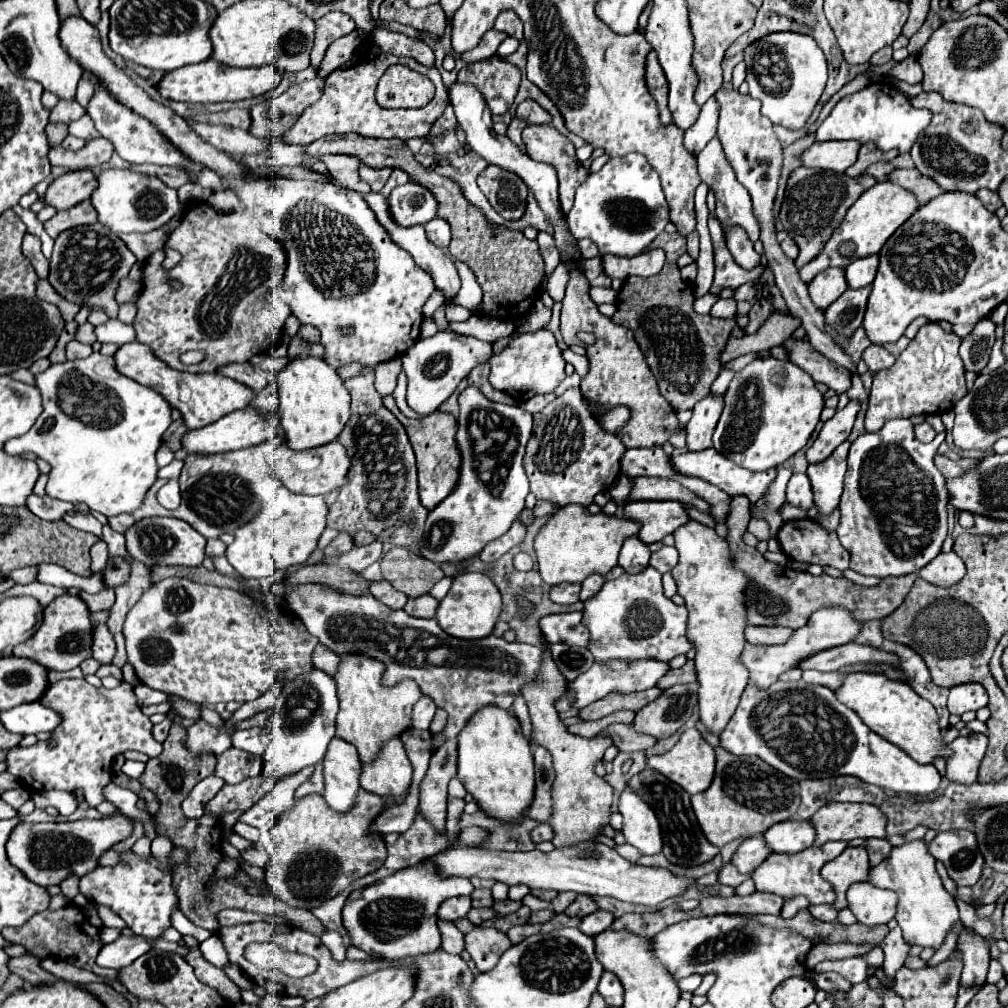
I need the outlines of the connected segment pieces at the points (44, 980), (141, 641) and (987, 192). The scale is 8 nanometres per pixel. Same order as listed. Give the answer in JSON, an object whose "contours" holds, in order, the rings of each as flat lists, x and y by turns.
{"contours":[[[31,955,11,957,9,963,7,963,7,967,9,967,11,973,17,973,25,981,29,981,31,985,47,985,47,983,55,983,57,981,47,971,43,971,39,967,39,959,37,957,31,957]],[[167,577,153,583,135,607,127,613,123,635,127,643,127,659,133,665,139,681,151,689,181,695,189,701,209,705,227,701,251,701,271,689,279,673,285,673,285,681,313,669,311,653,319,641,311,637,305,625,287,607,281,609,281,625,273,621,273,613,257,613,257,601,245,597,233,589,221,589,207,583,195,583,185,577]],[[979,189,977,193,975,193,979,199,981,199,981,203,989,209,989,211,997,211,1003,203,1001,203,1001,199,999,199,999,195,995,193,995,191,991,191,991,189]]]}

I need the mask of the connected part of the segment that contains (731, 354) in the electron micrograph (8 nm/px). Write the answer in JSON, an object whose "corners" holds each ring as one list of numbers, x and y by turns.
{"corners":[[775,311,757,333,745,335,741,339,731,337,727,343,727,349,723,351,721,363,727,363,727,361,731,361,739,355,745,355,749,351,769,351,771,347,783,345,797,327,799,327,797,317,781,315,779,311]]}

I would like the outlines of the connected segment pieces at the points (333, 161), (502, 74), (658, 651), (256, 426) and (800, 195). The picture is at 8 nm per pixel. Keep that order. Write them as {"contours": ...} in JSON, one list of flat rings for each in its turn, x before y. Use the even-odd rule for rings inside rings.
{"contours":[[[323,155,321,163,327,165,327,169,331,171,335,183,349,187,353,191,369,191,369,185,363,183,357,175,357,169,361,165,361,159,355,155]],[[499,55,471,63,457,73,457,83,471,83,485,97,487,107,495,115,509,111,517,89,521,71,517,65,507,63]],[[647,567,637,575,623,573,619,579,607,581,601,591,589,597,583,605,581,623,589,629,591,641,587,649,593,653,595,663,613,659,627,663,639,659,671,661,693,647,687,637,687,607,675,605,663,595,661,573,653,567]],[[245,407,241,411,233,411,225,417,221,417,219,421,201,427,201,429,193,429,187,431,181,437,181,449,175,453,177,459,185,459,187,455,217,455,217,453,229,453,235,449,243,449,243,447,251,447,265,441,265,427,263,427,263,417,259,413,255,413,255,409]],[[799,167,799,169,791,171,787,189,785,189,785,197,783,197,783,205,779,209,777,219,779,219,781,227,793,237,793,241,799,247,799,257,795,259,797,267,811,261,811,257,815,257,815,253,819,253,819,249,823,249,823,245,829,241,831,233,843,221,847,209,855,203,855,199,863,191,867,191,873,185,875,185,875,177,871,177,871,175,847,177,843,173,833,173,833,171,823,171,823,169,807,169,807,167]]]}

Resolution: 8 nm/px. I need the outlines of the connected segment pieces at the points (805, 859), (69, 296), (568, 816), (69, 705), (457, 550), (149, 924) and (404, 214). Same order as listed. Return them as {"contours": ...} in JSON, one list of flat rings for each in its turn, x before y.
{"contours":[[[845,841,829,842,821,847,809,847,805,851,799,851,795,855,781,855,781,853,771,853,755,871,753,871,753,881,755,887,759,891,767,891,767,893,775,893,783,899,789,897,807,897,813,905,817,903,833,903,835,901,835,893,831,889,831,885,821,879,819,871,823,867,823,863,835,859,841,851,848,846]],[[101,223,81,225,59,233,59,237,55,239,51,273,47,279,55,287,55,291,67,301,79,307,87,305,89,309,101,309,111,319,115,319,119,311,115,291,119,287,119,281,127,277,133,263,137,263,137,257,129,251,125,241,117,237,111,229,107,229]],[[543,643,543,657,541,657,539,671,535,673,535,679,531,683,521,687,521,695,525,697,531,715,533,743,549,749,549,753,553,755,555,781,551,787,553,809,551,809,549,825,555,831,553,837,555,847,575,845,579,841,593,841,595,835,601,831,601,825,609,823,609,815,611,815,609,807,613,799,613,789,607,785,603,777,597,777,597,773,593,771,595,763,603,759,605,749,613,745,613,739,609,735,595,735,587,739,569,733,567,725,559,717,559,711,555,709,555,701,567,693,567,685,569,685,567,679,563,679,563,673,557,669,549,653,549,645]],[[61,679,47,687,41,697,47,707,63,713,63,723,47,741,39,741,33,747,15,747,7,753,7,771,13,773,29,791,63,789,75,791,81,787,89,807,97,807,105,801,103,789,111,783,111,763,117,753,127,749,149,753,149,757,161,755,163,745,155,741,151,729,153,723,143,715,133,693,133,685,121,681,115,689,93,687,81,679]],[[467,387,459,393,459,419,457,419,457,447,461,453,461,467,459,467,459,479,455,489,445,497,433,511,429,511,427,523,425,523,425,535,419,543,421,555,429,557,435,563,453,561,459,563,467,557,475,557,481,553,481,549,493,541,495,537,503,535,515,517,525,507,525,497,529,493,529,481,523,469,523,457,527,441,533,433,533,417,521,407,511,407,503,403,489,401,479,389]],[[173,847,169,853,167,869,161,869,161,863,153,855,141,857,133,851,123,851,121,861,115,867,97,867,81,877,79,889,91,903,111,907,115,913,119,913,133,933,159,937,163,929,171,927,171,913,179,909,179,897,173,885,173,869,185,861,187,853,181,847]],[[417,181,395,187,389,195,389,209,399,225,423,225,437,215,435,195]]]}

